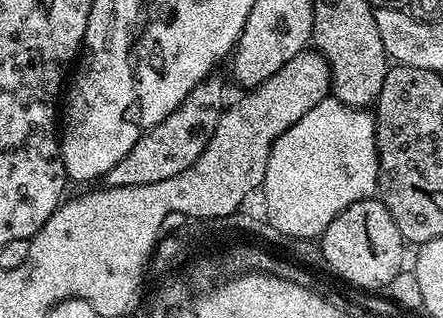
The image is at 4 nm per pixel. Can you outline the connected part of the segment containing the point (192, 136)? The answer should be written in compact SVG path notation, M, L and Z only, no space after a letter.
M212 73L188 97L177 109L160 125L156 125L151 131L140 137L136 145L112 169L104 176L105 186L108 187L135 187L136 185L148 185L156 181L168 181L168 177L176 177L176 173L182 173L188 169L204 153L212 133L216 133L216 125L220 121L224 110L222 103L222 79L218 73Z

